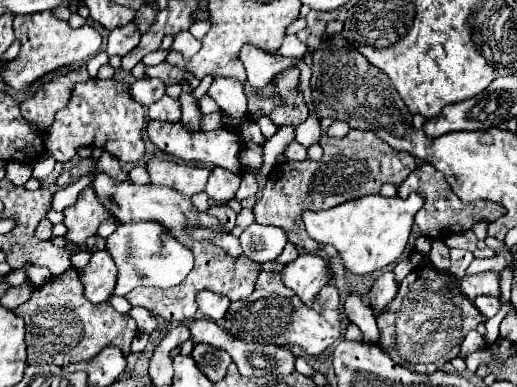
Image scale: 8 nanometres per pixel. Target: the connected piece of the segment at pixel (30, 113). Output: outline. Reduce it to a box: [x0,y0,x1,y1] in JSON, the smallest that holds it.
[21,65,89,133]

